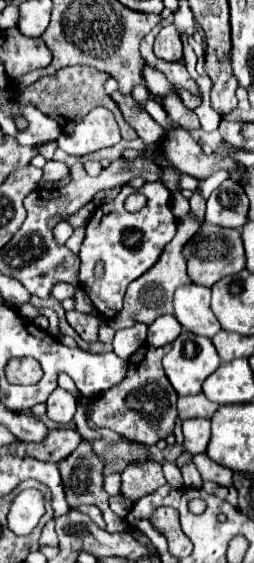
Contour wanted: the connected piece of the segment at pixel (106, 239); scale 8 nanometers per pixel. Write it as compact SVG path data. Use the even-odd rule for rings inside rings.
M145 182L139 190L125 186L113 200L109 200L109 204L103 204L95 210L95 214L87 222L85 240L79 250L81 258L79 282L101 316L111 320L113 316L119 314L123 306L125 288L157 262L165 244L169 244L175 236L175 224L177 220L171 212L171 194L169 190L165 190L165 186L161 186L161 182ZM133 192L141 192L147 196L147 206L135 214L123 208L125 198ZM97 260L103 260L105 264L105 274L99 280L93 276L93 266Z

